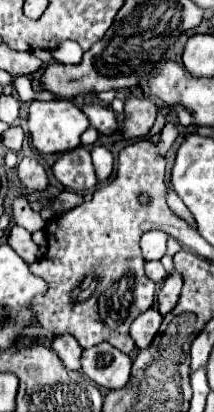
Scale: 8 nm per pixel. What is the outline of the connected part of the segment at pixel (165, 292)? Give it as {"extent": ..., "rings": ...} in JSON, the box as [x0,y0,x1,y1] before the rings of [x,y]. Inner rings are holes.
{"extent":[157,272,181,316],"rings":[[[173,272],[165,278],[165,282],[159,290],[159,296],[157,296],[161,316],[167,316],[167,312],[171,312],[177,306],[179,292],[181,292],[181,276],[177,272]]]}

